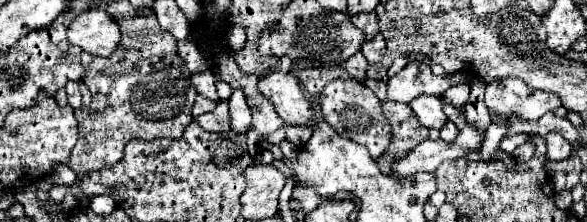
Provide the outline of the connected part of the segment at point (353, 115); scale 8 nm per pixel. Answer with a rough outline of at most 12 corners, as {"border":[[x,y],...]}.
{"border":[[352,78],[328,82],[324,120],[364,144],[374,160],[388,150],[382,102]]}

